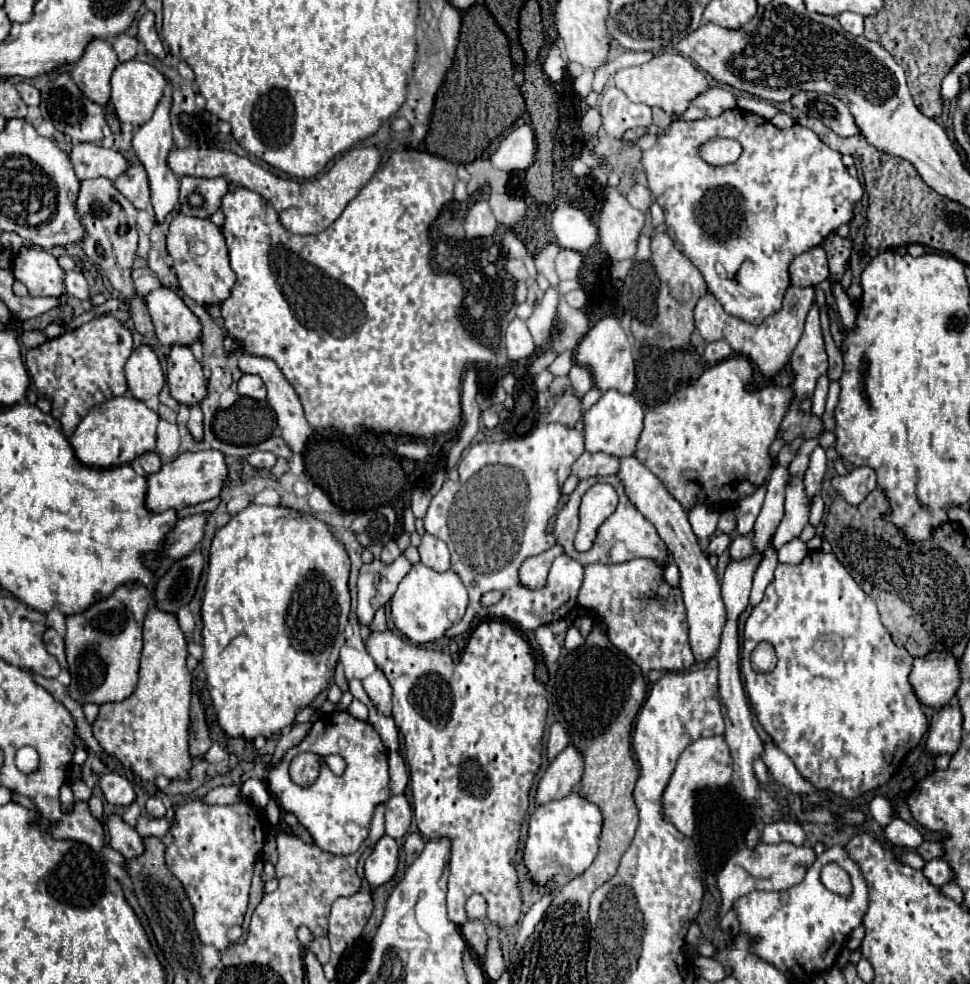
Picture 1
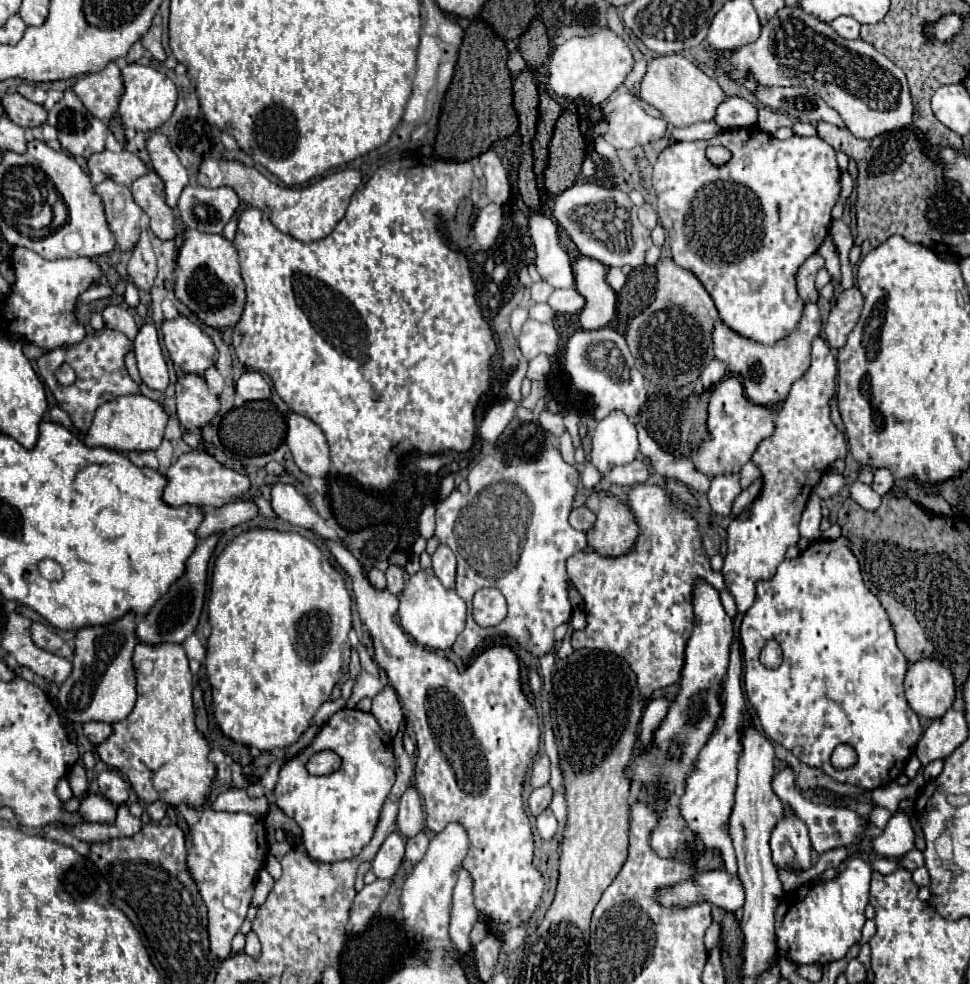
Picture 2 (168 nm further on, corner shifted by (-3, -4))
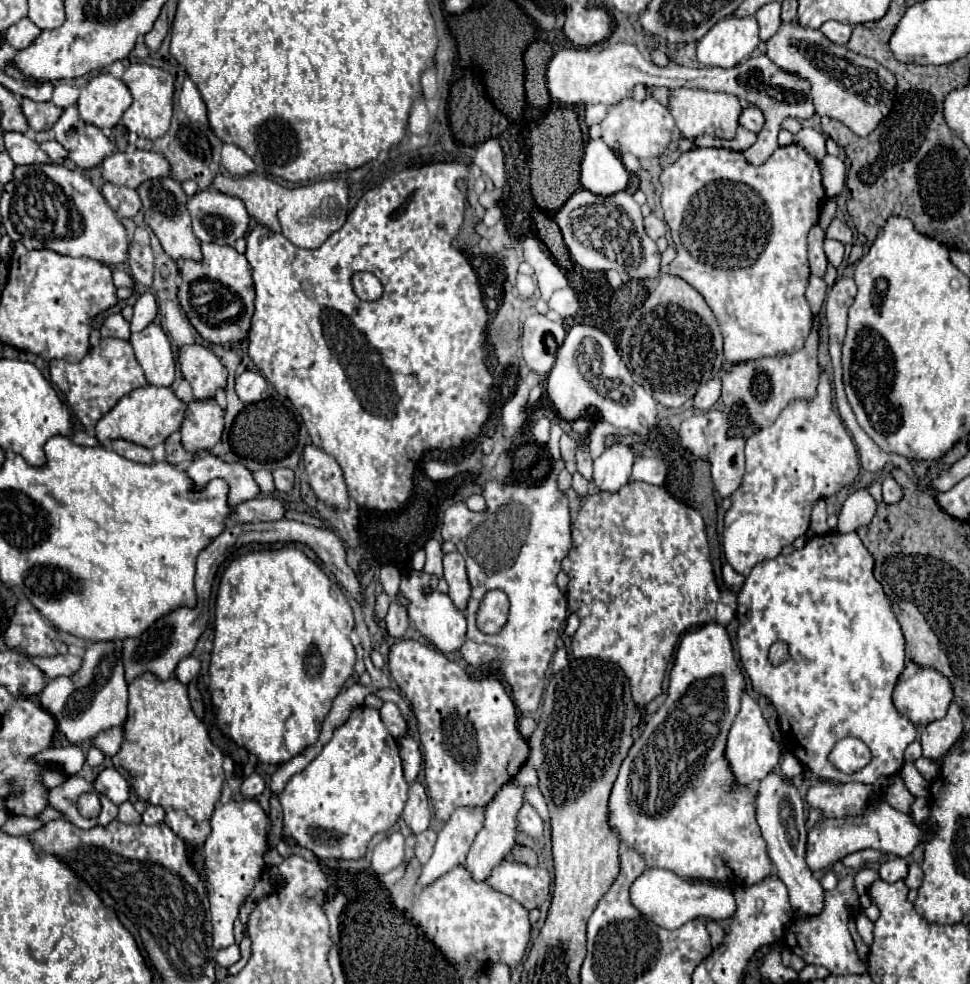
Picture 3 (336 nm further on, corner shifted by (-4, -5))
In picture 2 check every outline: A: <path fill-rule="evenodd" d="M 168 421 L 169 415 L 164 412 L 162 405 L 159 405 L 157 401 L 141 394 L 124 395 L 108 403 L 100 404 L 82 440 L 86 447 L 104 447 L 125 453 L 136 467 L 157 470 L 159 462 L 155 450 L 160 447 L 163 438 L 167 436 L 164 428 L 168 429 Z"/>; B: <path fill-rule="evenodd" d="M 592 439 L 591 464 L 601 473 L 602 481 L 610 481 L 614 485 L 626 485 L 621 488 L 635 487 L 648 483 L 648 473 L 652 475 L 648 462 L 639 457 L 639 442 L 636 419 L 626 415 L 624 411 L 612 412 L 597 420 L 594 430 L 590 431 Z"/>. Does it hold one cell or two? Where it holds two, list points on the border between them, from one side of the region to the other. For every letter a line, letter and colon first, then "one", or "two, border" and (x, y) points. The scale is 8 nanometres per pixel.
A: two, border (154, 451), (131, 450), (127, 454)
B: two, border (638, 457), (626, 464), (612, 466), (601, 474)

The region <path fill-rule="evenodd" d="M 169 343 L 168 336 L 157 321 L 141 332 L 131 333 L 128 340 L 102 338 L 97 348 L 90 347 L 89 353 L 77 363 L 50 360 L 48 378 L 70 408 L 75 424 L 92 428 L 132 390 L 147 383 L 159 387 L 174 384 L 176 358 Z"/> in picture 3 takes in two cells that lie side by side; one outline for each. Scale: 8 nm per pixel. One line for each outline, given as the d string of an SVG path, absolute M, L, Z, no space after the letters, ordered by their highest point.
M159 321L149 324L141 332L131 333L128 342L133 345L147 383L159 387L171 387L174 384L176 358Z
M114 337L102 338L97 348L90 347L89 353L77 363L50 360L48 378L70 408L75 424L84 428L95 427L123 396L147 384L133 345Z

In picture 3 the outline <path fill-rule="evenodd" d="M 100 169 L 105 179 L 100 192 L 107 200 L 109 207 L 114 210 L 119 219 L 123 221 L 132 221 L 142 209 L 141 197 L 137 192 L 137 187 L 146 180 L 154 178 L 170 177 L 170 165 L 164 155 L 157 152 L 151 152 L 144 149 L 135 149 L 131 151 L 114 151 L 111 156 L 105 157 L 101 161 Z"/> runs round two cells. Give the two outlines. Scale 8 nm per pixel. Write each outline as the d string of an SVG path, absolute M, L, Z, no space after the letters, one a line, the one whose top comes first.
M138 148L132 152L114 151L101 161L100 169L105 181L133 190L146 180L166 178L171 174L164 155Z
M106 181L100 192L107 200L109 207L123 221L127 221L126 218L128 221L132 221L138 214L137 212L142 209L141 197L139 197L137 189L116 186L116 184Z

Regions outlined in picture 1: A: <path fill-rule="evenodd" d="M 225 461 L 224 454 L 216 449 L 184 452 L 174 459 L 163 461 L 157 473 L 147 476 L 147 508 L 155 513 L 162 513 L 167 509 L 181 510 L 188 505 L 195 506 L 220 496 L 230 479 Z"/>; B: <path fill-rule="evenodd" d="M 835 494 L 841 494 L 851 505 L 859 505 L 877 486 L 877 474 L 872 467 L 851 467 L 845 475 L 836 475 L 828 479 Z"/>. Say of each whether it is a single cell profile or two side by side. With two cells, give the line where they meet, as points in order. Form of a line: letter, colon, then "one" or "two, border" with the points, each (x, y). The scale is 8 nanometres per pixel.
A: one
B: one

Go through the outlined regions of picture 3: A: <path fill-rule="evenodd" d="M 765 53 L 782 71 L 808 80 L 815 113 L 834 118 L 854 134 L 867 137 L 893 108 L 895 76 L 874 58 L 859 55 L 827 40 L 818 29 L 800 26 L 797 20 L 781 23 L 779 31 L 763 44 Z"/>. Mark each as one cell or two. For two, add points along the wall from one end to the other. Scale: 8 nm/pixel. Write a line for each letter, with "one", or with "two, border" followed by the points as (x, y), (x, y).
A: one

